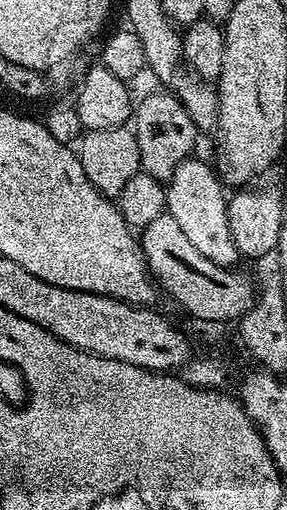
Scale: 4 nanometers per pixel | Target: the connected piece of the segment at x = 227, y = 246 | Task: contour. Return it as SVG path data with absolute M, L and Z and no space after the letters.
M192 157L179 166L177 173L166 184L167 210L166 214L181 225L185 237L203 254L209 257L215 265L234 268L235 262L240 262L241 256L237 245L233 245L233 233L229 233L229 213L227 212L228 192L217 174L216 168L202 163L198 157Z

